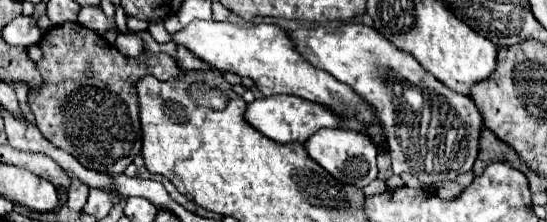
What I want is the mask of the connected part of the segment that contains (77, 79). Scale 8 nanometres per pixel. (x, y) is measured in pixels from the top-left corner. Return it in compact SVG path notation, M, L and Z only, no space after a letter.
M65 23L51 27L39 43L43 57L37 63L45 85L29 91L29 107L37 119L37 127L47 141L55 147L73 155L87 169L117 175L123 173L129 163L141 153L141 123L139 123L139 99L135 91L135 83L145 75L155 75L159 81L169 81L181 77L183 71L167 53L157 55L141 55L141 57L125 57L111 43L107 43L101 35L81 27L79 23Z

